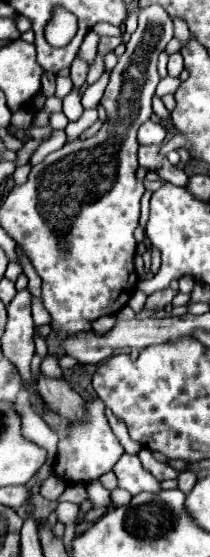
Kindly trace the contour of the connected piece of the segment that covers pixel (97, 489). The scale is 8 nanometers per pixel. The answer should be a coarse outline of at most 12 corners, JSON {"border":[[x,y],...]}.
{"border":[[99,479],[88,484],[92,508],[114,507]]}

